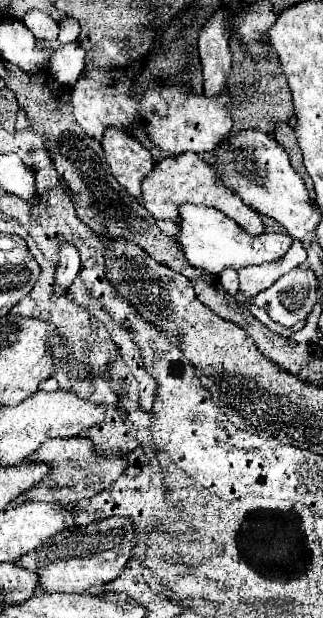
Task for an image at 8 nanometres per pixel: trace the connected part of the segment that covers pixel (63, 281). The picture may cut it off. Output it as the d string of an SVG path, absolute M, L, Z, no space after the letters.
M62 241L58 249L58 269L56 269L56 293L68 291L72 279L76 277L80 269L80 255L78 249L74 249L72 243Z

